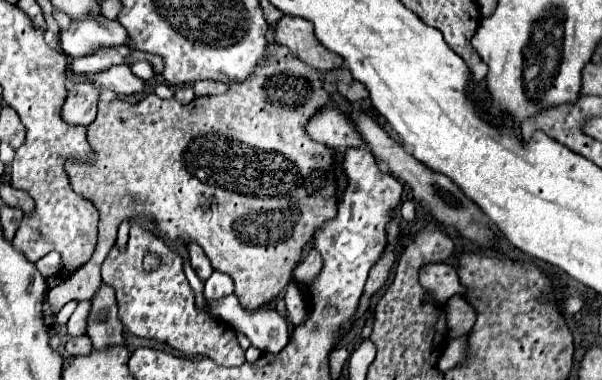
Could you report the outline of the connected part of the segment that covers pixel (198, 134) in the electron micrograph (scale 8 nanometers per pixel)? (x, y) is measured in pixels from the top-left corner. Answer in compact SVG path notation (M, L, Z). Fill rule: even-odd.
M272 35L268 37L268 51L266 51L266 57L264 57L264 63L260 63L260 67L256 67L256 71L252 73L252 79L246 79L244 83L232 83L228 87L228 91L224 95L212 95L212 97L196 97L192 103L188 105L180 105L174 97L172 99L160 99L156 97L154 93L144 97L140 103L128 103L124 99L114 99L110 103L104 103L100 101L98 103L98 115L96 119L86 127L86 137L88 137L88 143L90 147L94 149L96 153L96 159L92 163L82 163L82 161L72 161L72 159L66 162L66 175L70 179L70 185L72 189L82 195L84 199L92 201L94 207L98 209L100 213L100 225L98 225L98 245L96 245L96 251L92 255L92 259L80 267L70 279L66 279L64 283L52 287L48 291L48 305L50 305L50 311L56 315L68 301L90 301L94 297L94 293L98 291L96 287L100 287L102 279L100 279L100 265L102 261L106 259L108 251L112 249L112 245L116 243L116 235L118 235L118 225L124 221L124 217L136 217L136 215L150 215L156 219L158 223L158 229L168 237L168 239L178 239L182 243L188 243L188 241L196 241L204 253L208 255L212 267L216 271L222 271L226 275L230 275L234 279L234 293L236 297L240 299L242 307L248 309L248 311L256 311L268 303L272 303L282 291L284 287L292 281L292 271L294 267L300 263L300 255L302 255L302 249L312 241L312 235L316 233L316 227L320 227L322 223L326 223L328 219L336 217L336 211L338 211L338 197L336 197L336 175L334 175L334 149L326 147L326 145L320 145L316 141L312 141L306 133L306 125L308 121L312 119L312 115L316 115L320 109L324 109L326 105L330 105L330 95L328 91L324 89L324 81L320 77L320 73L316 69L312 69L310 65L302 63L300 59L296 59L286 47L280 47L278 43L274 43ZM246 145L256 149L256 151L264 151L264 153L280 153L284 155L286 159L246 159L248 153L246 153ZM248 217L258 217L254 223L244 223L244 219Z

